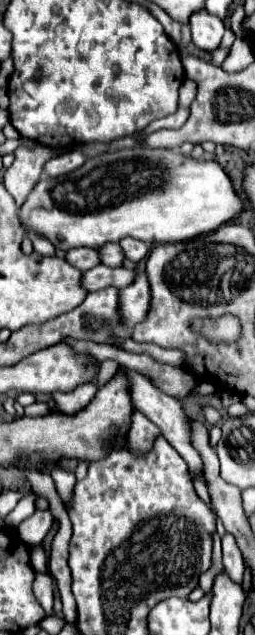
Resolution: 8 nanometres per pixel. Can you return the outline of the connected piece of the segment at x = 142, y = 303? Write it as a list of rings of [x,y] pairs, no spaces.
[[[142,274],[138,276],[128,288],[120,290],[120,318],[134,326],[144,320],[150,304],[150,288],[148,278]]]

